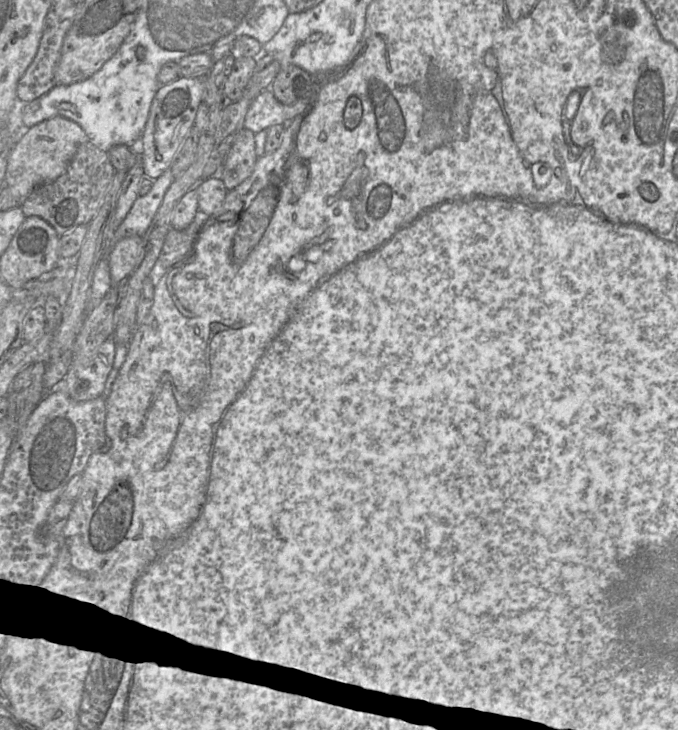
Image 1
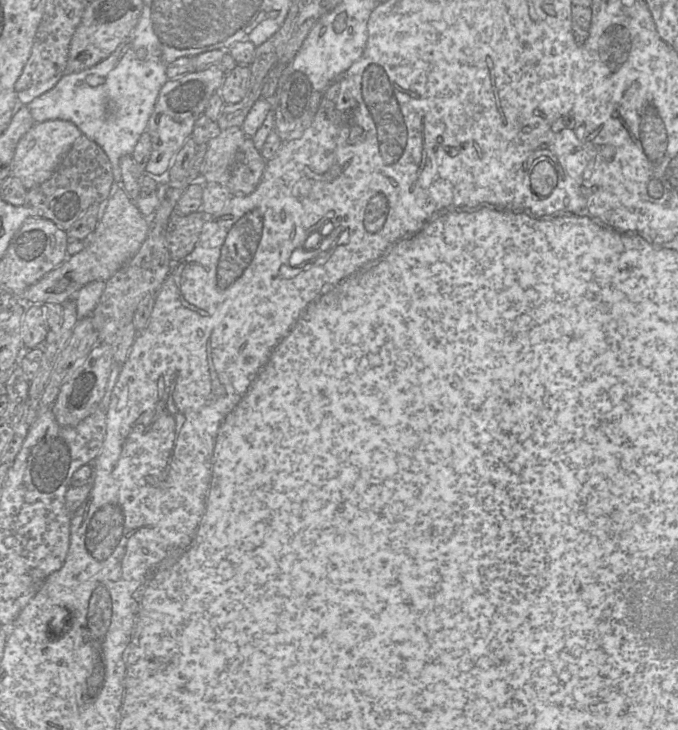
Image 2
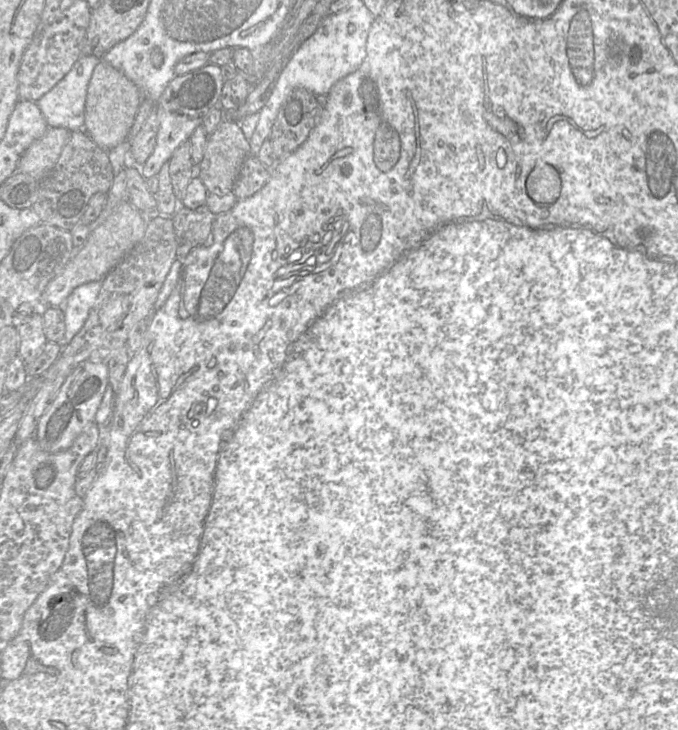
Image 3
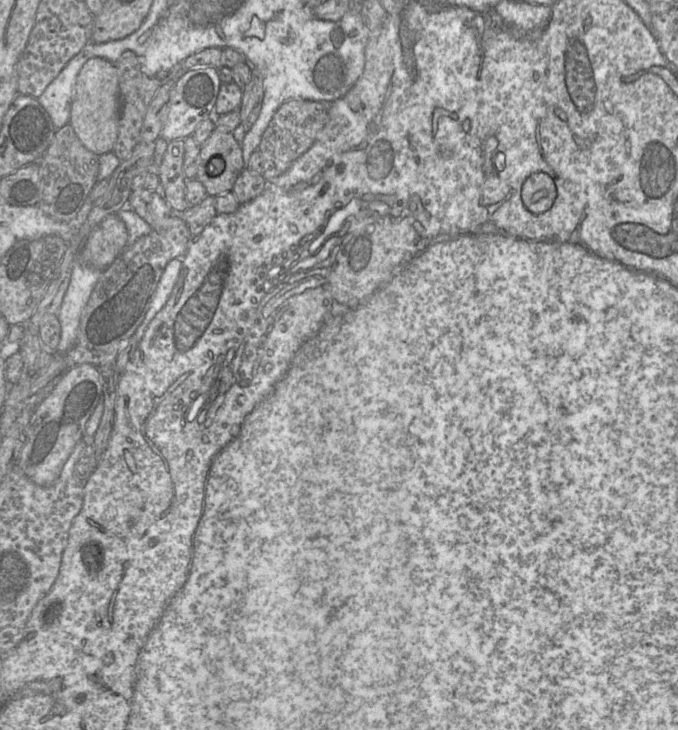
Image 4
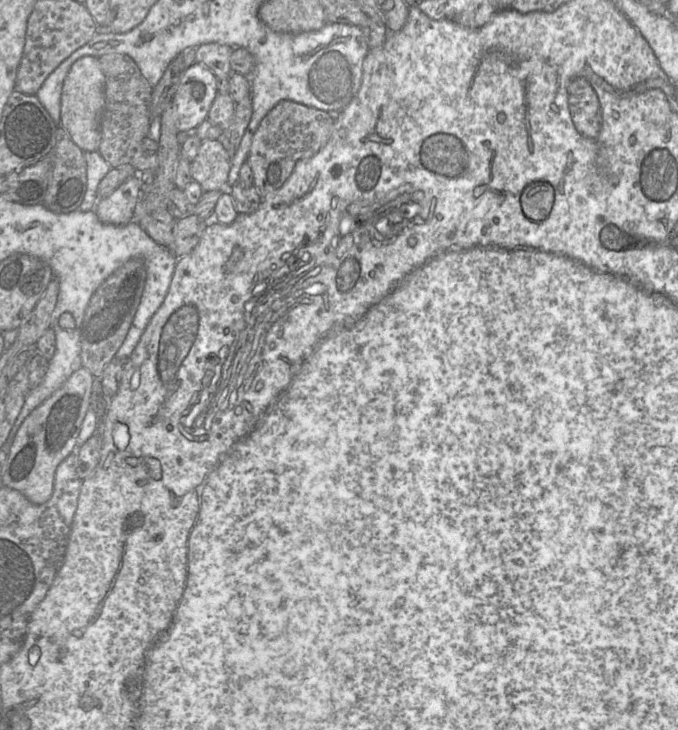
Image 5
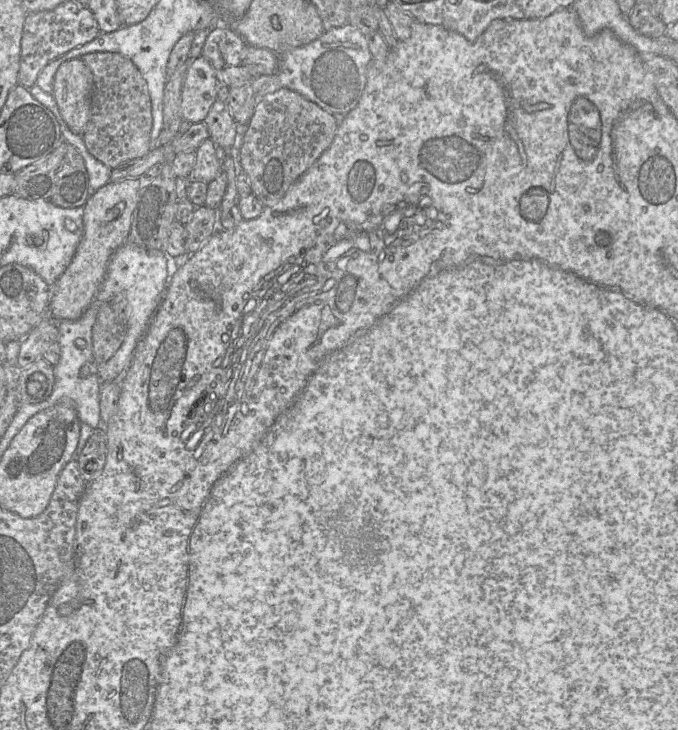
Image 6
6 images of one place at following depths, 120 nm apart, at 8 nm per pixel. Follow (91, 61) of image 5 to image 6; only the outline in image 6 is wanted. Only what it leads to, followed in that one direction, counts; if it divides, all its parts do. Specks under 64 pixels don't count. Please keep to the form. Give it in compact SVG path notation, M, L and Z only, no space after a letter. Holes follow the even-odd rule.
M80 58L62 63L55 73L52 95L67 126L79 135L89 118L92 87L92 72Z

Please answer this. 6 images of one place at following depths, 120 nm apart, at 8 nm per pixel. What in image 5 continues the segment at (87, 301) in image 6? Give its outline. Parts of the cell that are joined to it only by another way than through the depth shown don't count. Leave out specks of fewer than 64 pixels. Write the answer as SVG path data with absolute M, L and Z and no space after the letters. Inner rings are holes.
M136 174L128 178L108 197L99 199L94 211L103 223L126 225L134 217L136 203L141 196L141 181Z

